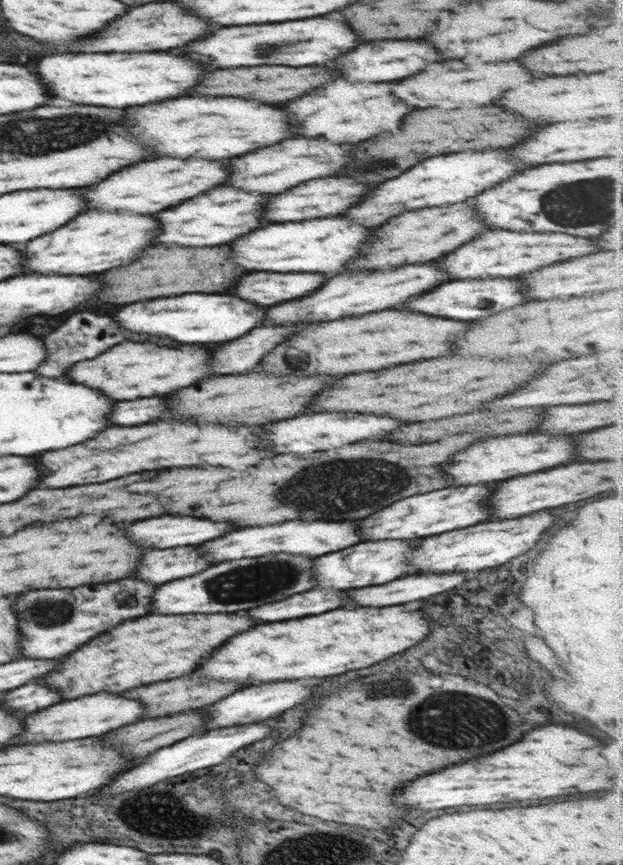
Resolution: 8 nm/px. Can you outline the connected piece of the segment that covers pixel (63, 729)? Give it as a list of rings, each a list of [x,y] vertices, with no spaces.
[[[90,694],[66,702],[60,702],[58,706],[50,706],[46,710],[34,712],[26,716],[26,740],[24,734],[16,740],[18,744],[40,744],[40,742],[64,742],[64,740],[78,740],[88,736],[102,736],[110,731],[120,729],[123,726],[140,721],[143,718],[143,706],[141,702],[126,700],[116,694]]]

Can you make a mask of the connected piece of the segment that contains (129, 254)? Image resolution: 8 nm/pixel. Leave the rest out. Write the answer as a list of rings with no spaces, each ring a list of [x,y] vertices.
[[[84,212],[70,220],[66,226],[44,234],[42,238],[34,238],[34,242],[26,244],[26,254],[22,250],[22,258],[26,258],[26,270],[36,274],[96,274],[116,266],[130,264],[140,250],[152,244],[152,238],[158,234],[158,222],[152,216],[142,214],[126,214],[126,212]]]

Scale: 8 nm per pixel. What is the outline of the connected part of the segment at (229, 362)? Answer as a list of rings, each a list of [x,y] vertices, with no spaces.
[[[256,328],[250,334],[222,344],[212,352],[212,368],[218,374],[242,374],[252,370],[268,350],[280,344],[290,334],[288,328]]]

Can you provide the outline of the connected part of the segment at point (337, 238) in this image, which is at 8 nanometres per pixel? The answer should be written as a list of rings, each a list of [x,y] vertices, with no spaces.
[[[346,218],[270,224],[230,242],[230,258],[236,266],[254,272],[340,272],[356,258],[360,244],[370,240],[370,232],[352,222],[348,226]]]

